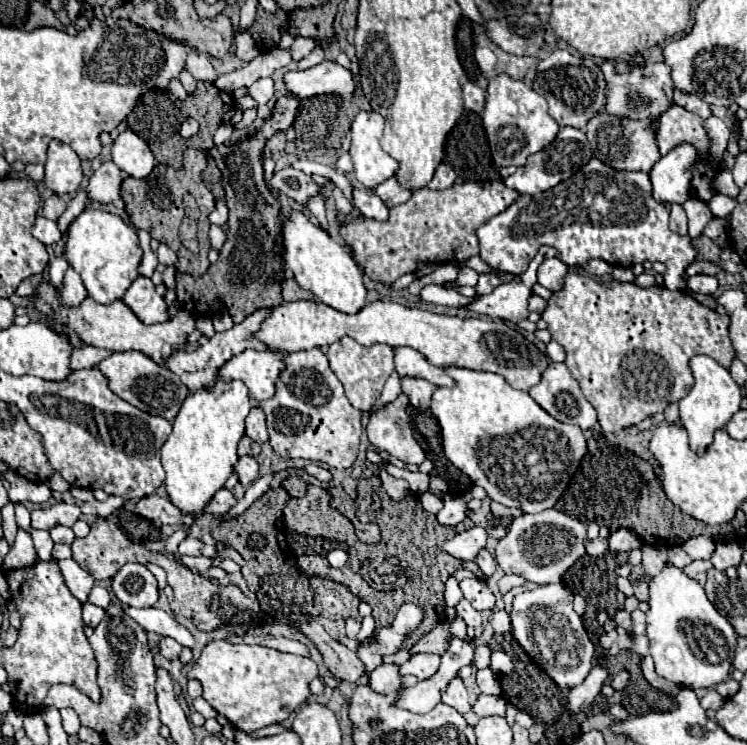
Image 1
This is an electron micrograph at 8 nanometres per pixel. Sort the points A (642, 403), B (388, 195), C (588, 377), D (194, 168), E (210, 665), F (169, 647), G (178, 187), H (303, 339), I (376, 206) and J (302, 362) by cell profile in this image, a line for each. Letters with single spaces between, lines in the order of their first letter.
A C
B
D G
E
F
H
I
J

